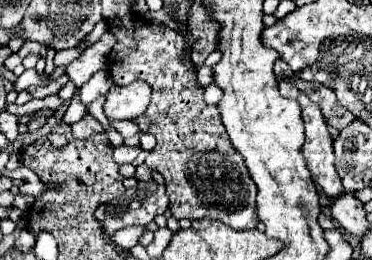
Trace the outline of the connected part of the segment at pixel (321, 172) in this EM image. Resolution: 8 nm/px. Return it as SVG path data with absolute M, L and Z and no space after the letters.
M281 78L279 82L279 92L285 96L285 98L295 98L301 106L301 118L305 122L305 144L301 148L301 154L307 162L307 168L311 172L311 178L317 186L323 188L323 192L329 196L329 198L335 198L339 194L345 192L345 188L341 186L341 180L339 180L339 174L335 170L335 160L333 160L333 138L327 130L327 122L325 122L325 116L321 114L321 110L317 110L317 106L313 106L313 102L309 102L309 98L305 94L301 94L301 90L297 90L293 86L293 80L291 78Z

